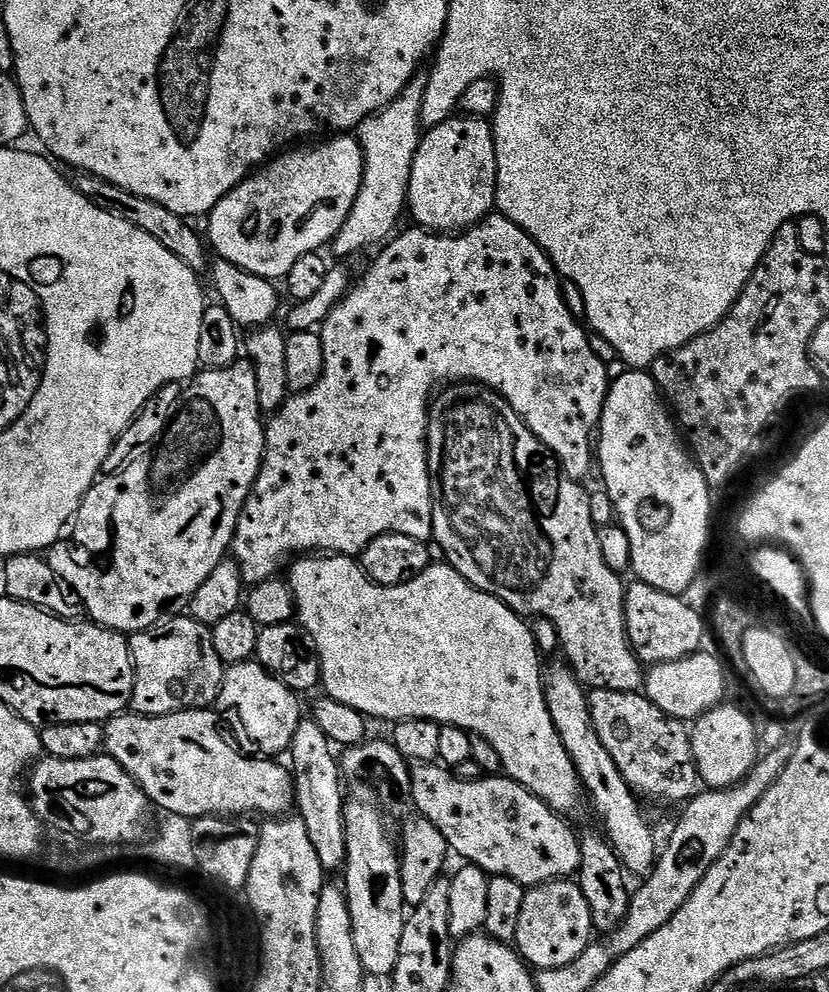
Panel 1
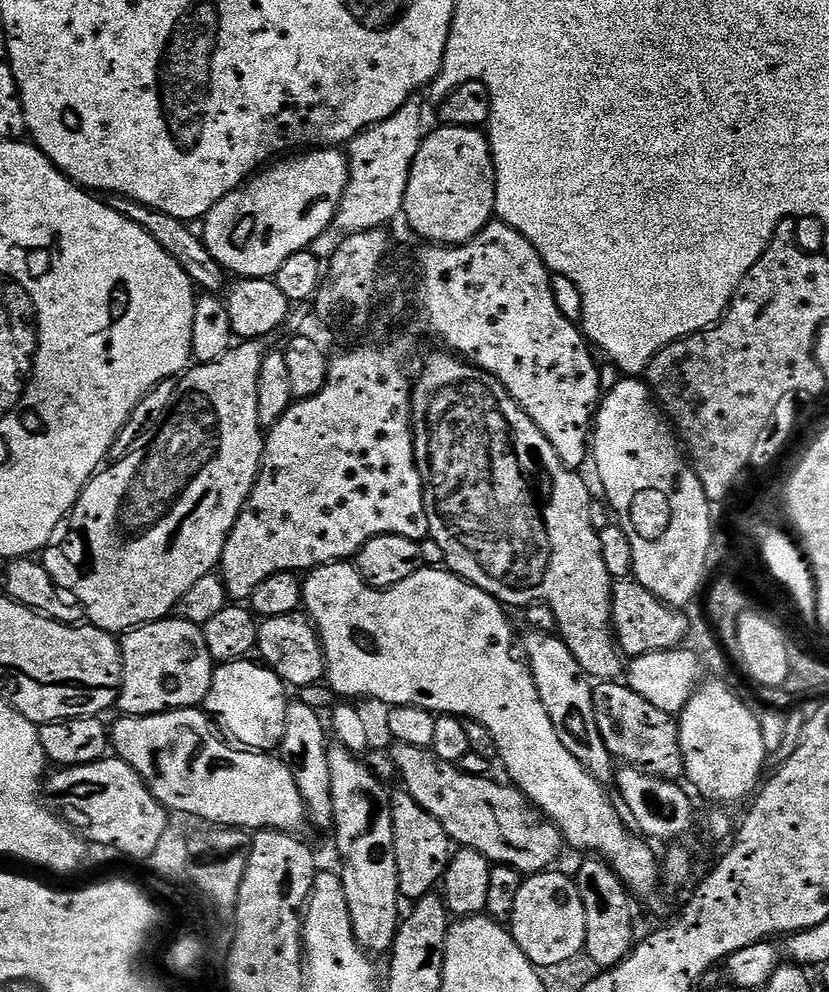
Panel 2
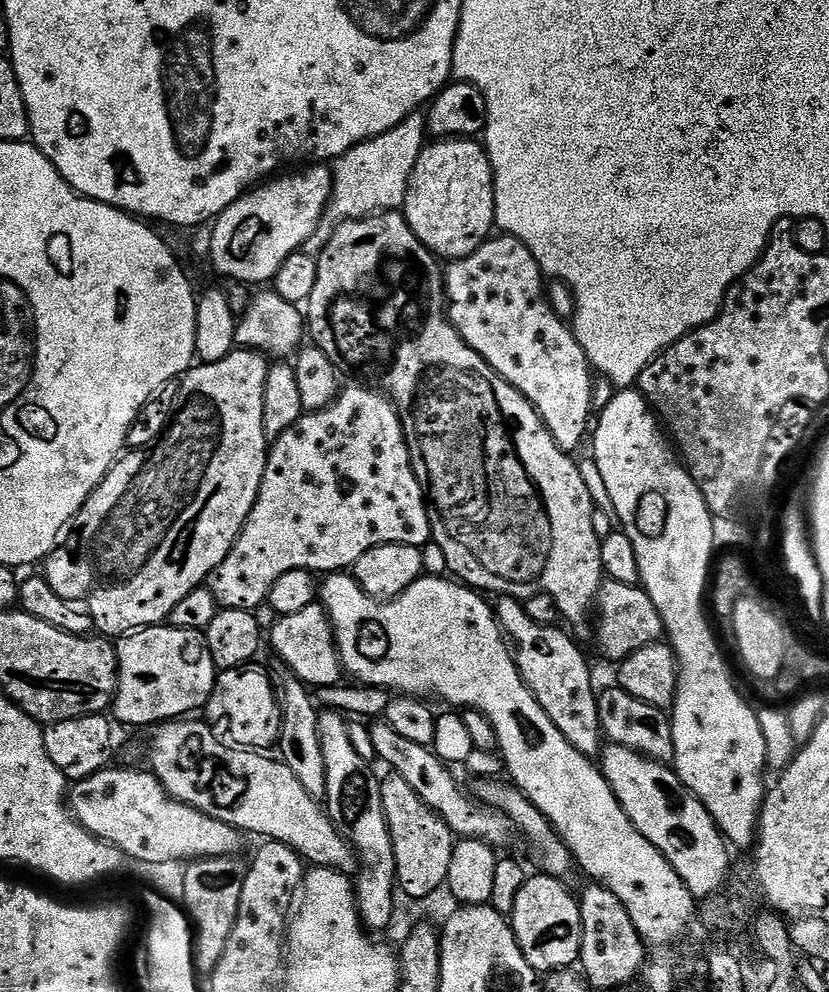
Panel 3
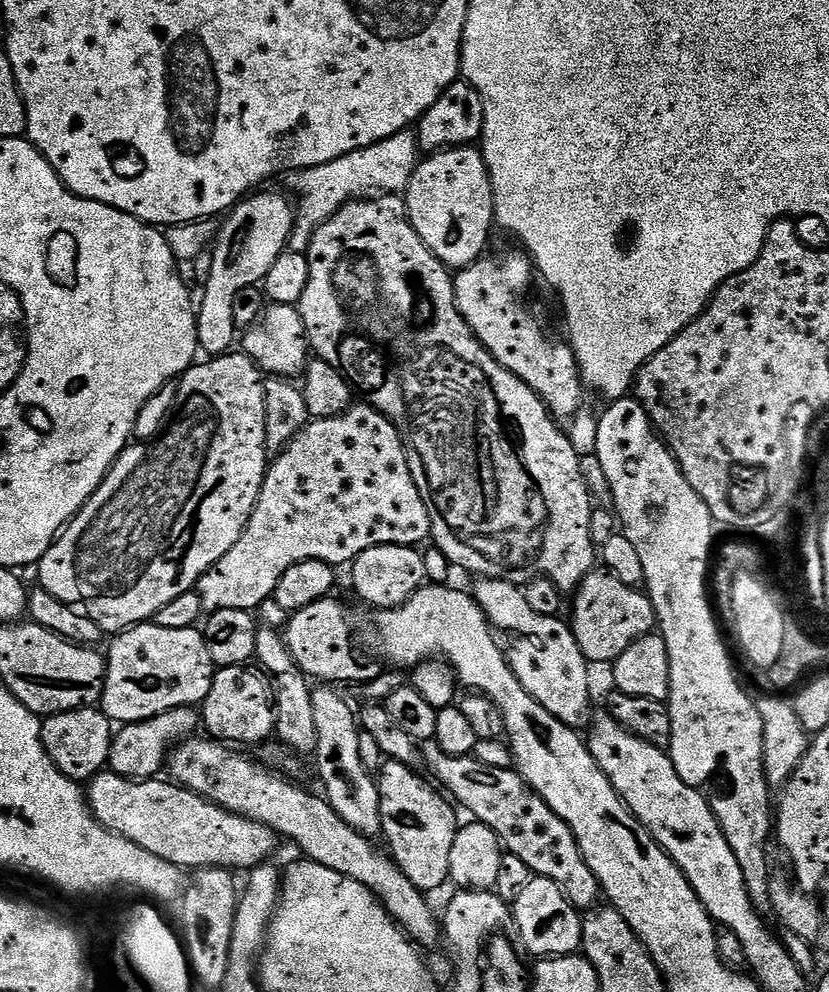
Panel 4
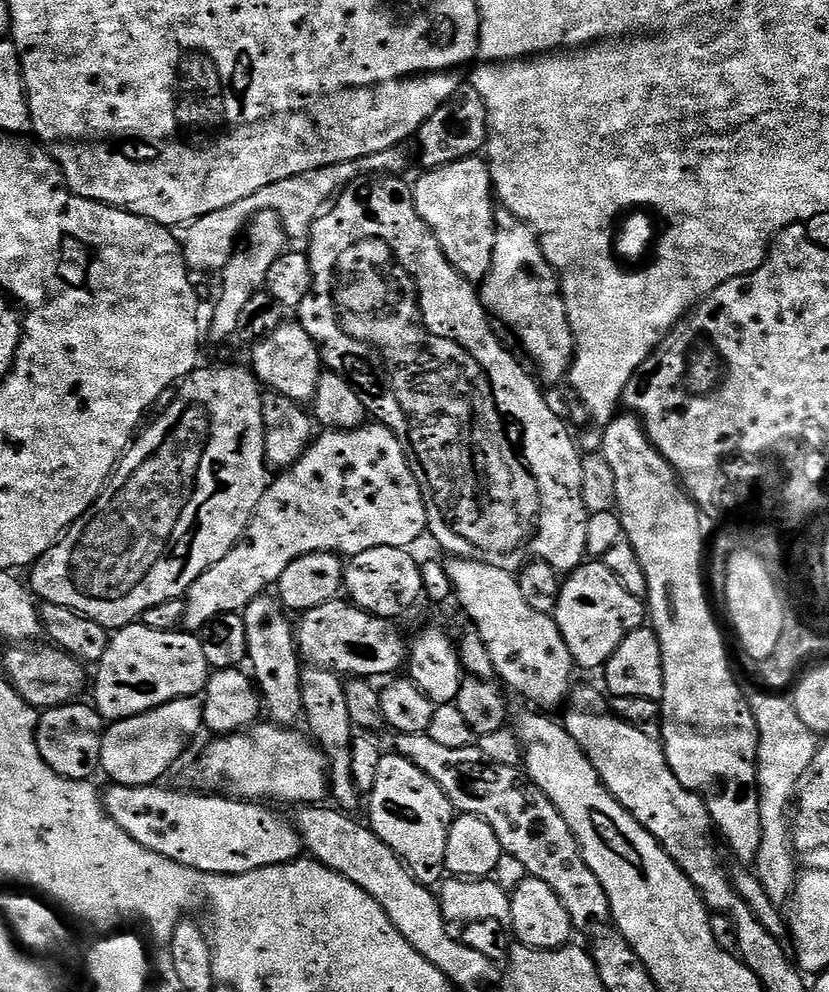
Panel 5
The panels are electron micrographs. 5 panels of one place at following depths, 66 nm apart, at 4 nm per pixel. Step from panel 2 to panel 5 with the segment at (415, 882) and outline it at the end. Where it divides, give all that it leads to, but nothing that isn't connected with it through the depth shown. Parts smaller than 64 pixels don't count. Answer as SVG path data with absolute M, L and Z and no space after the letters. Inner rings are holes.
M384 754L378 762L378 775L374 777L374 786L367 800L366 820L372 831L390 846L390 850L399 854L418 882L439 885L446 876L446 838L450 838L454 819L452 803L442 786L404 756Z

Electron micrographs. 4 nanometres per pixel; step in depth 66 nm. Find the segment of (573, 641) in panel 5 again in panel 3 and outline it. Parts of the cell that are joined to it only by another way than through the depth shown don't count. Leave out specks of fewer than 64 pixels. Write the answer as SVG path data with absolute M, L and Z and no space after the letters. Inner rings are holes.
M605 579L594 605L596 648L608 660L619 662L646 646L657 643L665 635L658 606L650 602L650 594L635 584L623 584Z

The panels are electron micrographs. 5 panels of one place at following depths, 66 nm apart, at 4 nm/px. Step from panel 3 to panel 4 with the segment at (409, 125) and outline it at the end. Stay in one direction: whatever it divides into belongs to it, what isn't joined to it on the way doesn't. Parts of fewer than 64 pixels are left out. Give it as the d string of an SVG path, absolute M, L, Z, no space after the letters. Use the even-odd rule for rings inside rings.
M405 130L382 142L374 142L374 146L366 146L362 150L342 154L342 158L334 158L334 162L326 162L322 166L305 168L295 173L291 180L293 186L304 195L304 217L301 220L299 217L298 223L293 227L291 251L304 252L317 228L351 200L375 198L381 194L403 193L407 189L417 163L416 133Z

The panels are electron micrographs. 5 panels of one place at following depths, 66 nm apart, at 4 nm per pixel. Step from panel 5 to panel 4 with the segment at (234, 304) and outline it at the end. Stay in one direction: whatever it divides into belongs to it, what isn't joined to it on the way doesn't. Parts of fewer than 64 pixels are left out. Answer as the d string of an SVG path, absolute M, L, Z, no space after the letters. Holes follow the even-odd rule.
M263 192L249 195L227 213L228 221L218 228L215 247L211 249L212 269L208 272L208 285L204 288L204 297L198 300L196 343L201 353L208 352L204 354L212 358L225 355L233 347L232 307L238 290L259 285L280 253L289 247L292 238L294 216L292 220L292 208L287 198L276 192Z

